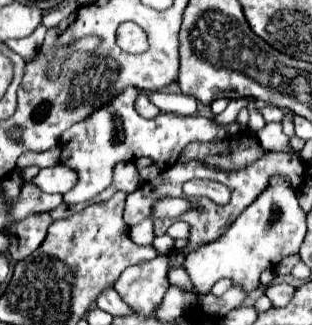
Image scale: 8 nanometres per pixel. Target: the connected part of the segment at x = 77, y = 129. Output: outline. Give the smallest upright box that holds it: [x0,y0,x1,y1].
[59,87,246,205]

